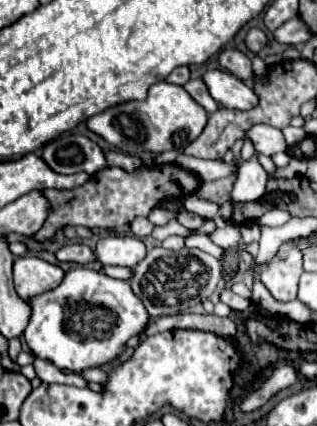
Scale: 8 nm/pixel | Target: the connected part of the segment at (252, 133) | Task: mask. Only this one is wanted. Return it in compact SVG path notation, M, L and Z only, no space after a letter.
M253 125L253 129L249 129L247 137L253 141L257 153L263 153L269 157L287 149L283 133L271 125Z

